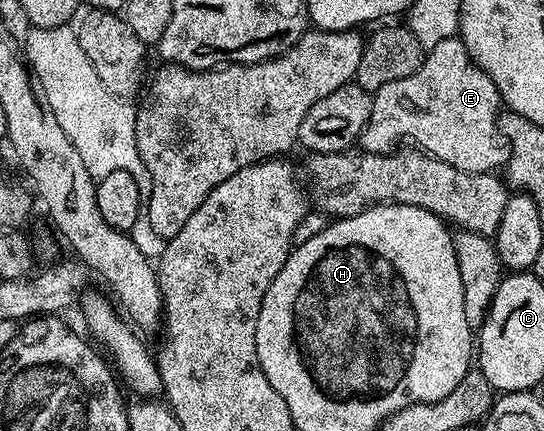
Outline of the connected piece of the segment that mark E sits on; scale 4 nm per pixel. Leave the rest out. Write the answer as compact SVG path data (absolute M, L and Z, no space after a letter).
M451 37L429 49L424 62L413 74L402 76L402 80L394 80L391 84L382 84L382 88L375 90L370 120L360 134L358 146L365 154L387 154L401 143L415 144L433 158L454 164L454 168L483 174L496 172L508 161L509 144L498 128L501 109L500 93L494 80L490 80L490 76L486 76L486 72L482 72L479 64L472 60L459 37Z

